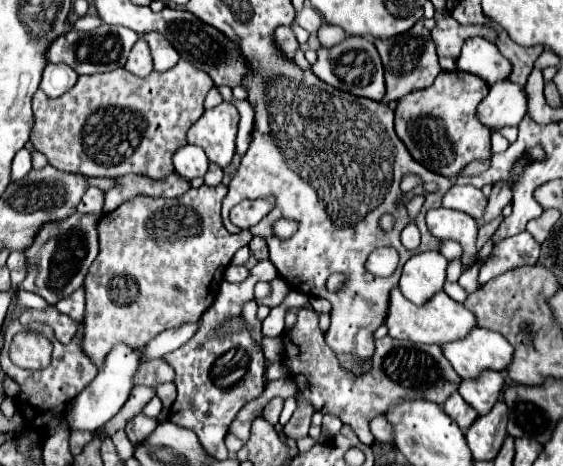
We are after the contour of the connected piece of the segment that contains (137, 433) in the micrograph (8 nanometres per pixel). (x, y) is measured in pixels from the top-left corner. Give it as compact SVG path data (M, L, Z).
M139 413L137 417L133 417L129 421L129 425L125 427L125 433L127 433L129 441L133 445L137 445L137 443L141 443L141 439L147 439L153 433L153 427L157 427L157 421L145 417L143 413Z

